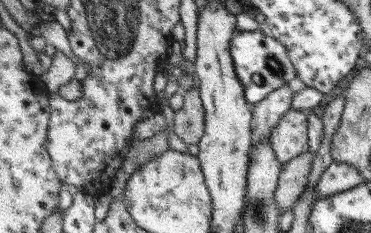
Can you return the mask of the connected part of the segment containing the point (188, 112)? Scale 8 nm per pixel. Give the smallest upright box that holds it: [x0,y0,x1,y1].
[175,87,206,145]

